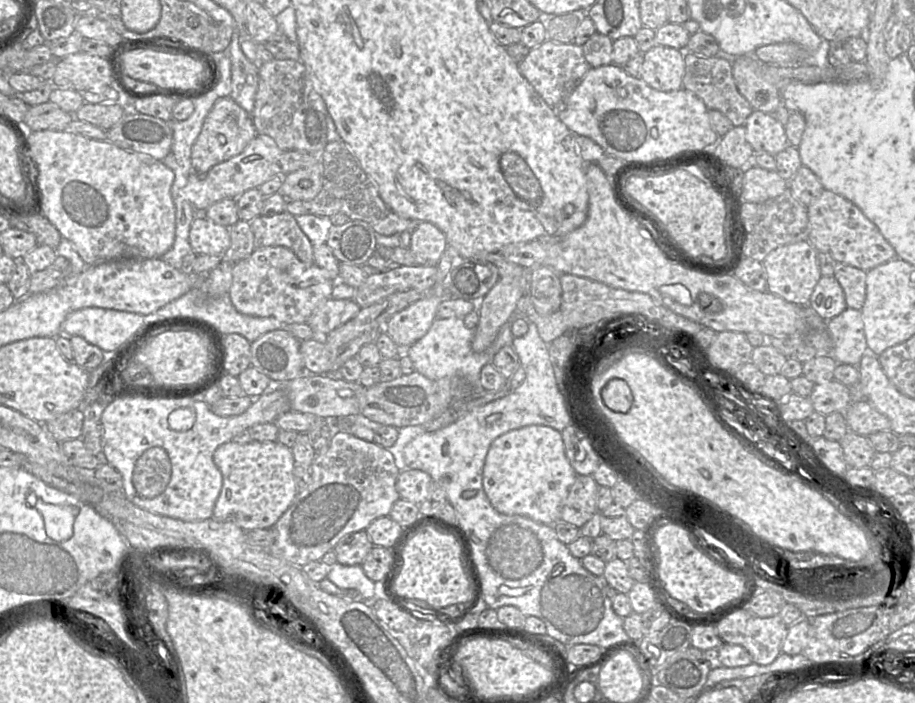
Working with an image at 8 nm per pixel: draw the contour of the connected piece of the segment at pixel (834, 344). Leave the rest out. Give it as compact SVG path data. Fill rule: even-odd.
M847 307L842 313L826 322L826 329L830 337L830 355L837 363L858 366L862 357L868 353L861 310Z

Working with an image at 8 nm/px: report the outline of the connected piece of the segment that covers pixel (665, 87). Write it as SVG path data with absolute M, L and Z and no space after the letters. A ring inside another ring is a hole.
M655 45L643 53L639 78L650 87L663 92L683 88L685 52Z

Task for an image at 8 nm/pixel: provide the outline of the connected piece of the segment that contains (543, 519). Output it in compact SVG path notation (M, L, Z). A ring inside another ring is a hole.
M530 425L511 430L491 444L483 468L483 488L492 506L501 514L523 515L537 522L554 524L573 484L576 473L569 463L561 432L544 425Z

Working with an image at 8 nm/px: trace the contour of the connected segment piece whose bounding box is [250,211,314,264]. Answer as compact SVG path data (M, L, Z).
M282 212L273 216L259 215L251 222L254 235L255 249L282 246L290 249L300 261L305 264L314 264L313 244L298 226L295 216L289 212Z

